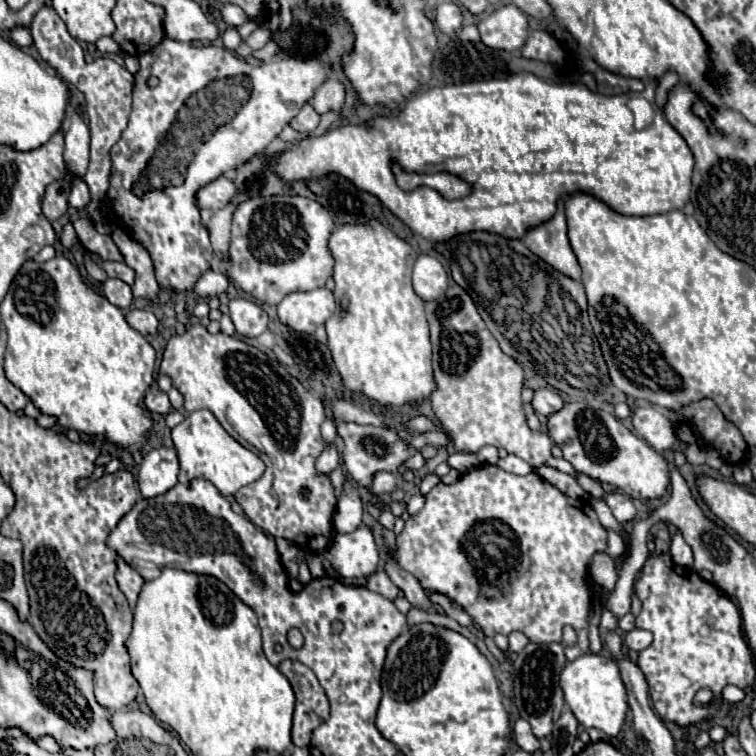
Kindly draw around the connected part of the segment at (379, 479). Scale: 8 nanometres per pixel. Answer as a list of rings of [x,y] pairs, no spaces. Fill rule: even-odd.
[[[377,472],[375,474],[373,488],[371,488],[373,494],[385,496],[385,494],[391,494],[395,488],[397,488],[397,478],[393,474],[389,474],[389,472]]]

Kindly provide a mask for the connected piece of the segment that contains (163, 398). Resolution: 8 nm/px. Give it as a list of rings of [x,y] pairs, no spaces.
[[[151,386],[149,392],[145,394],[143,406],[145,406],[147,412],[155,412],[155,414],[167,414],[167,412],[171,412],[171,404],[169,404],[167,394],[159,392],[155,386]]]

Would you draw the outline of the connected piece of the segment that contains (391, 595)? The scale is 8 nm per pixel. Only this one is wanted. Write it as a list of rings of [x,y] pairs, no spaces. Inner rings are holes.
[[[379,570],[379,572],[375,572],[375,574],[371,574],[367,578],[367,588],[373,590],[373,592],[379,592],[383,596],[387,596],[389,600],[395,600],[397,594],[399,594],[399,588],[391,582],[391,578],[383,570]]]

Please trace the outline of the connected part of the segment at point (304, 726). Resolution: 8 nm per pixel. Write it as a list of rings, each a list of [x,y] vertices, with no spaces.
[[[283,660],[277,666],[289,680],[295,692],[295,714],[291,728],[291,742],[299,748],[309,748],[313,730],[329,718],[329,700],[317,676],[297,660]]]

